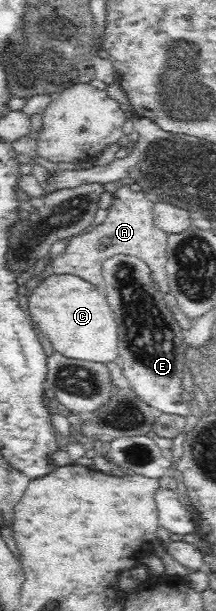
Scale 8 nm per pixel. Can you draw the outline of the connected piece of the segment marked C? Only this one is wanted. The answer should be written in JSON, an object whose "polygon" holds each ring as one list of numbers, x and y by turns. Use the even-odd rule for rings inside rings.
{"polygon":[[47,273,49,277,45,277,27,297,30,321,51,341,53,351,65,357,105,364,115,362,116,319,102,289,75,275]]}

